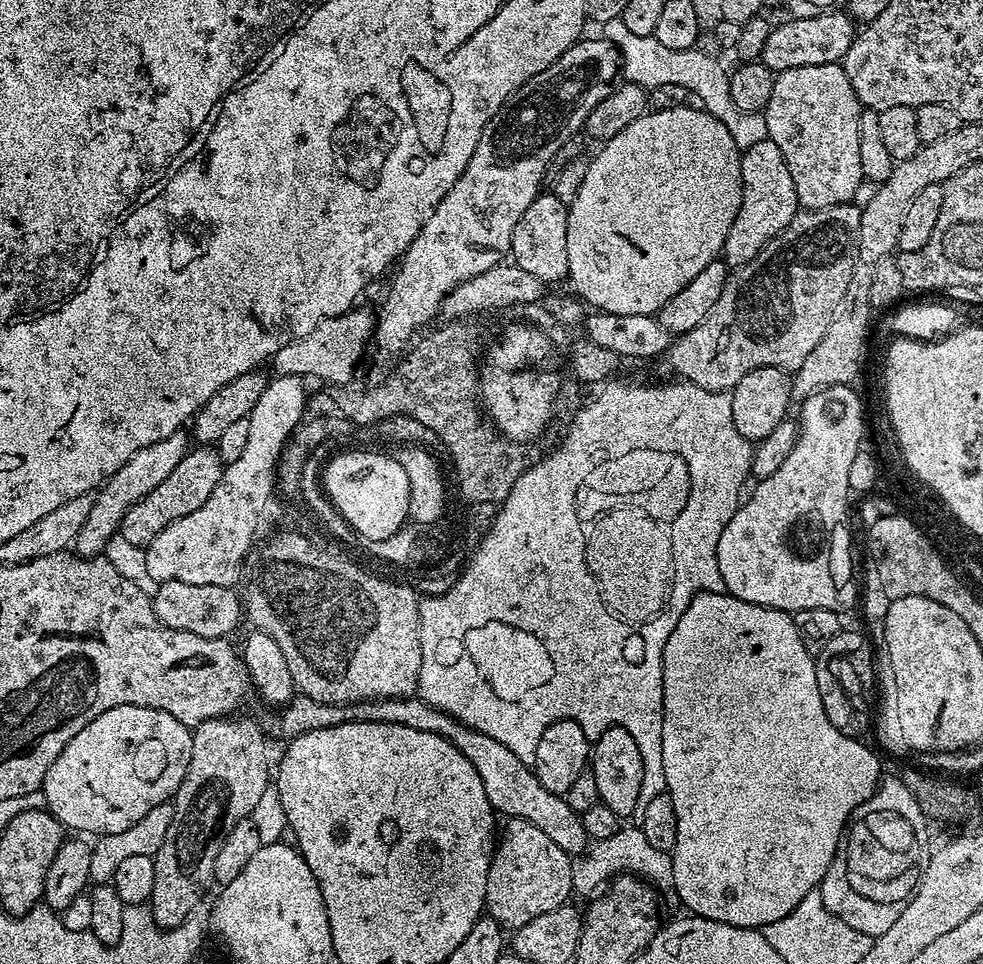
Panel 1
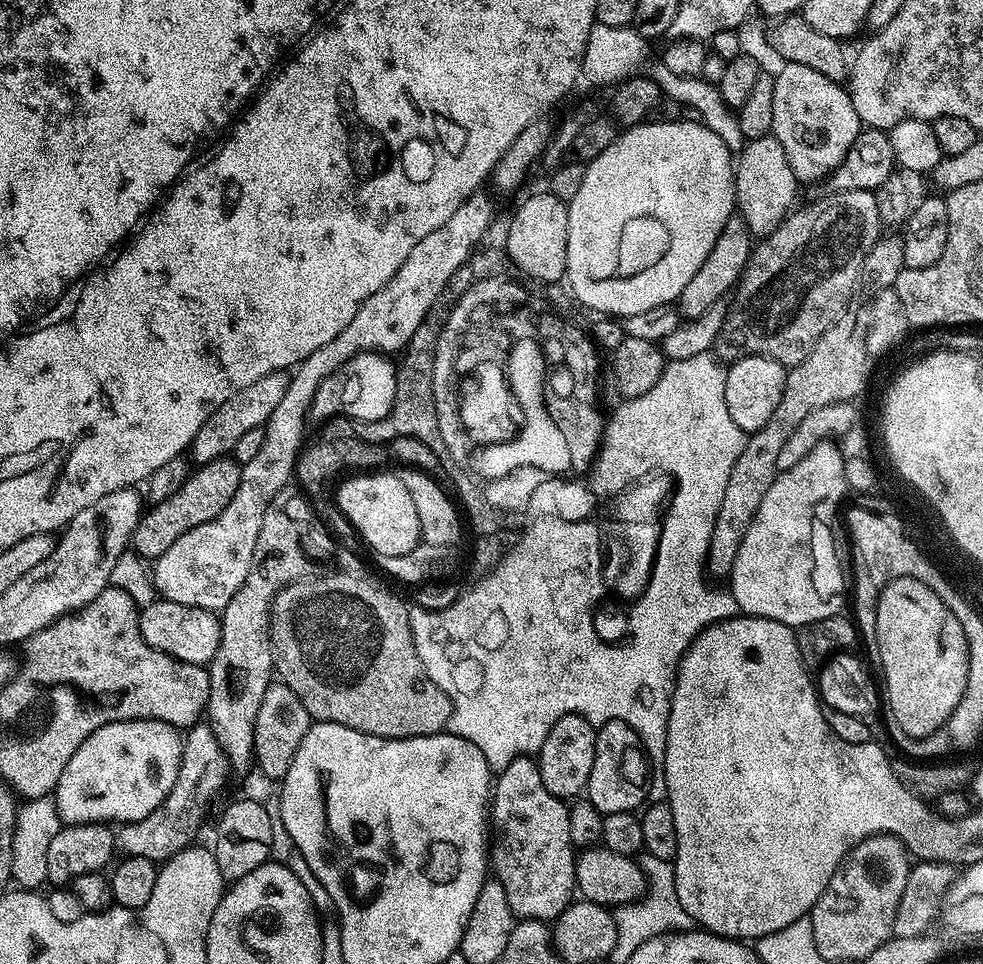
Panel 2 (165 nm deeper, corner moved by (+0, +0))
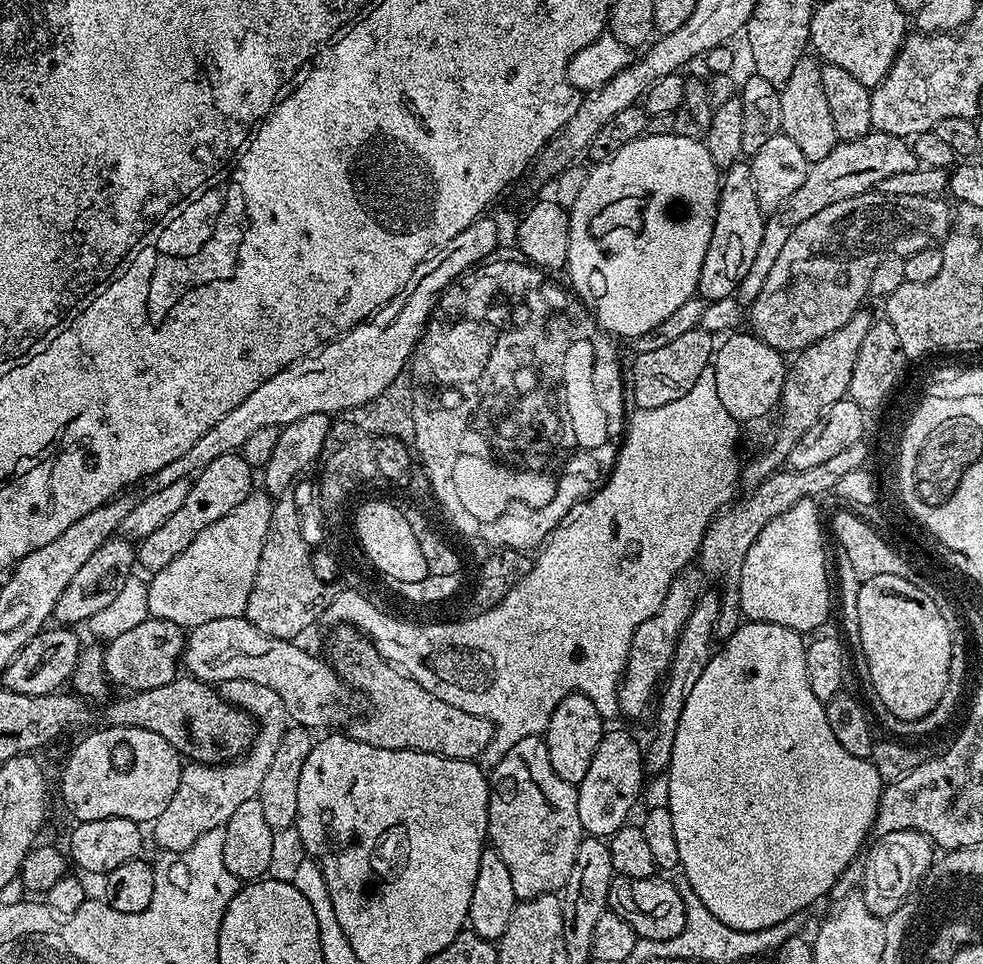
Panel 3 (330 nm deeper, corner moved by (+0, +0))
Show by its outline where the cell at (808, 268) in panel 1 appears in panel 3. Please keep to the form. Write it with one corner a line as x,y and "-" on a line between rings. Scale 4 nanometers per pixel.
873,190
834,202
814,218
806,218
782,246
770,278
747,309
751,331
777,352
795,354
826,338
838,326
846,326
852,315
861,311
860,303
869,295
870,278
891,244
896,247
895,255
907,258
948,235
954,212
947,203
935,196
887,196

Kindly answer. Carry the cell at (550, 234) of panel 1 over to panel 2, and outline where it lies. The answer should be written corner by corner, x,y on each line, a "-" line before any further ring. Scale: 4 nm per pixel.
541,190
528,196
516,208
512,221
508,224
508,233
504,236
502,248
512,260
512,267
518,273
537,280
540,284
556,284
565,279
566,242
570,238
568,206
559,200
553,192

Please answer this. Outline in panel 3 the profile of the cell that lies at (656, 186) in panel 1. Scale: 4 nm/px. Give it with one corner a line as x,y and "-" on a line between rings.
643,134
636,140
622,146
612,157
600,163
593,163
588,168
586,186
582,186
582,194
578,194
578,202
568,213
570,222
570,250
568,251
568,263
566,273
572,279
572,288
585,308
594,317
597,325
605,333
613,337
625,336
631,338
646,334
646,330
654,330
658,322
666,322
682,302
693,299
697,295
698,274
702,274
702,258
706,258
706,246
710,246
710,234
714,234
714,218
718,210
718,198
720,197
720,185
722,183
721,169
716,167
714,158
710,158
710,150
704,144
703,139
692,136
650,136

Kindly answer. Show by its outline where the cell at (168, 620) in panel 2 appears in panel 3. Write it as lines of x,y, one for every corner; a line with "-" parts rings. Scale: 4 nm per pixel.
151,618
138,622
126,634
107,641
104,648
104,674
113,685
116,684
129,693
142,690
154,690
154,686
166,686
166,682
175,680
178,665
184,655
185,629
174,622
153,620

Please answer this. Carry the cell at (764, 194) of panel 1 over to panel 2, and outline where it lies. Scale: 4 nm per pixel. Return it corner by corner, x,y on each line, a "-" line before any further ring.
771,134
747,141
735,157
734,175
736,212
743,216
753,237
769,236
788,217
797,203
798,182
794,178
794,170
790,170
790,162
786,162
786,150
782,150
782,142
778,142

